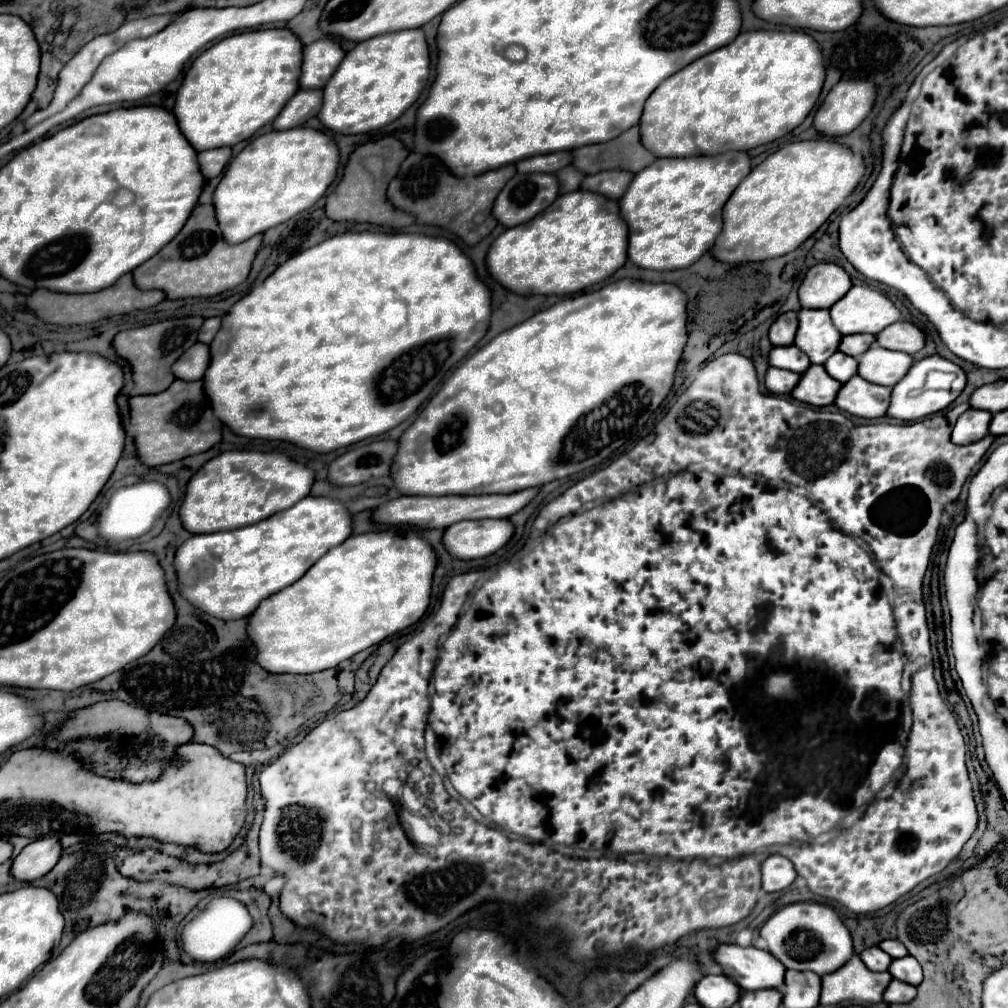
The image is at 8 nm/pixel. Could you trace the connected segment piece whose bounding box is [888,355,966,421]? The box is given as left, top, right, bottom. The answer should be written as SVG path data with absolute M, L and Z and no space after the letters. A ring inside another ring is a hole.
M940 355L926 357L926 359L922 359L922 361L916 361L916 363L910 367L910 371L906 373L906 377L892 387L892 401L890 401L890 407L888 407L888 415L890 415L890 417L896 417L896 419L902 419L902 421L918 421L918 419L922 419L922 417L928 417L928 415L932 415L932 413L938 413L938 411L946 409L948 405L952 405L954 399L964 391L964 387L966 387L966 373L964 373L958 365L954 365L952 361L948 361L948 359L940 357ZM934 369L936 369L936 371L952 371L952 373L956 373L954 387L952 387L950 391L926 391L926 389L924 389L926 375L928 375L930 371L934 371Z

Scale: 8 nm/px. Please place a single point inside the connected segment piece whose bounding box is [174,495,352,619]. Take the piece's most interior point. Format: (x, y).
(226, 574)

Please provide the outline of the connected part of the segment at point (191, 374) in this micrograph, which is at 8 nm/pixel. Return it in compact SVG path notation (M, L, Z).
M194 343L172 365L172 371L174 371L174 375L178 379L196 381L196 379L202 379L204 377L208 365L210 365L210 345L206 345L206 343Z

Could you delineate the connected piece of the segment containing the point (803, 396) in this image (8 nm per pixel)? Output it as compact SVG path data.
M810 365L792 391L792 397L814 407L826 407L836 401L836 391L840 391L840 387L842 383L836 383L822 365Z

